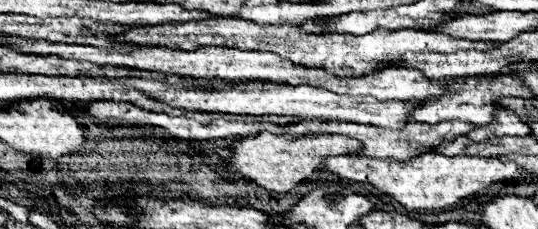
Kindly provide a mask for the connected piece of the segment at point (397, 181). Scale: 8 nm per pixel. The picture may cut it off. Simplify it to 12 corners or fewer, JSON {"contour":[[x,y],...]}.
{"contour":[[428,152],[332,156],[326,170],[408,210],[444,210],[508,182],[516,162]]}

